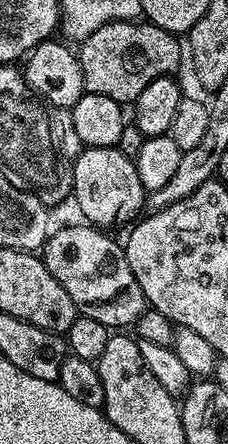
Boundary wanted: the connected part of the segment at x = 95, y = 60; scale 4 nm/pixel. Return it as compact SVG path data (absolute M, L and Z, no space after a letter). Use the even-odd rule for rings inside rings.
M119 20L94 30L78 48L85 93L93 92L116 99L123 106L131 105L154 82L154 78L172 76L180 64L182 44L175 35L140 20Z

